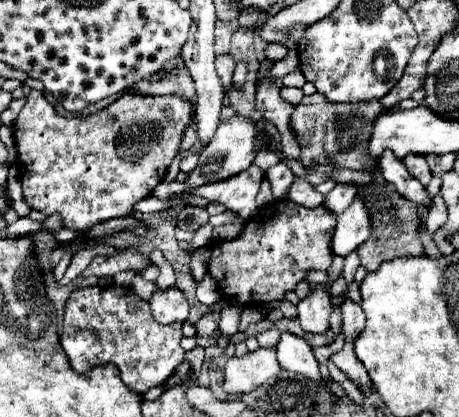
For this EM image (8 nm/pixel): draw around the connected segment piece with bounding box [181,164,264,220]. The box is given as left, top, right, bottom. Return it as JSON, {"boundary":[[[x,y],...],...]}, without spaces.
{"boundary":[[[252,164],[248,170],[244,170],[236,176],[230,176],[228,180],[203,185],[200,188],[184,192],[181,196],[196,194],[206,200],[216,200],[216,202],[224,204],[228,210],[238,212],[244,220],[250,220],[256,214],[254,198],[258,194],[262,178],[264,178],[264,172]]]}

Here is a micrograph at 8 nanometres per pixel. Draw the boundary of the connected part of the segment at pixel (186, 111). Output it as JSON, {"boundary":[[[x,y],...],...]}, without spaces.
{"boundary":[[[40,90],[26,96],[26,104],[12,124],[12,134],[18,152],[20,182],[24,200],[32,210],[50,216],[58,212],[66,228],[84,232],[110,218],[124,218],[132,208],[164,180],[164,174],[178,152],[182,132],[190,120],[192,106],[178,96],[122,96],[110,106],[86,118],[64,118],[44,98]]]}

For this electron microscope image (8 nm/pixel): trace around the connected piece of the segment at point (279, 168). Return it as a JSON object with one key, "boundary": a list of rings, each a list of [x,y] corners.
{"boundary":[[[276,164],[270,170],[266,170],[266,180],[272,184],[272,192],[274,192],[276,200],[280,200],[286,194],[288,186],[292,184],[292,178],[294,178],[294,174],[290,172],[290,168],[286,164]]]}

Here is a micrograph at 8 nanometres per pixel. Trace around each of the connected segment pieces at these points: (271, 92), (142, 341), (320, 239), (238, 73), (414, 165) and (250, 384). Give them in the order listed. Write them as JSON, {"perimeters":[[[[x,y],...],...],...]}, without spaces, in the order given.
{"perimeters":[[[[288,50],[288,56],[276,62],[276,66],[270,70],[270,74],[264,78],[264,82],[256,92],[256,110],[262,112],[262,116],[278,128],[282,136],[282,152],[286,158],[294,158],[294,160],[300,158],[300,150],[288,124],[292,114],[292,104],[282,100],[280,88],[282,88],[282,78],[296,68],[298,68],[296,50]]],[[[86,286],[76,288],[66,300],[62,348],[76,372],[86,372],[98,364],[116,364],[122,382],[136,394],[160,386],[172,376],[186,352],[180,346],[182,324],[158,324],[152,320],[148,304],[126,286]]],[[[278,204],[276,207],[264,208],[264,214],[250,220],[242,234],[234,240],[214,240],[210,244],[210,264],[208,274],[218,282],[222,294],[226,298],[234,298],[240,304],[264,304],[270,300],[282,300],[286,290],[294,290],[294,286],[304,278],[308,270],[328,270],[332,264],[332,236],[336,228],[338,216],[330,212],[324,204],[316,208],[306,208],[300,204]]],[[[238,62],[236,70],[234,70],[234,78],[232,78],[234,88],[242,88],[244,82],[246,82],[246,76],[248,76],[248,64],[246,62]]],[[[408,154],[408,156],[404,158],[404,164],[406,164],[408,172],[410,172],[418,182],[422,182],[424,186],[428,186],[428,182],[430,182],[432,176],[430,176],[430,168],[428,168],[424,156],[420,156],[420,154]]],[[[258,348],[244,356],[232,356],[224,366],[224,390],[226,392],[252,392],[268,380],[278,378],[280,364],[276,360],[276,348]]]]}

